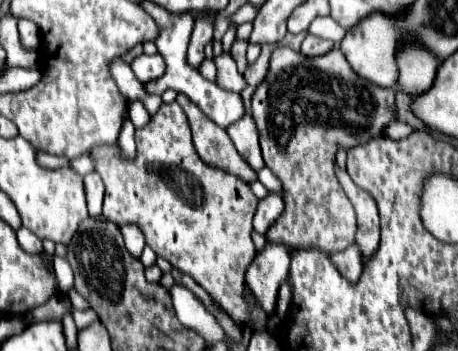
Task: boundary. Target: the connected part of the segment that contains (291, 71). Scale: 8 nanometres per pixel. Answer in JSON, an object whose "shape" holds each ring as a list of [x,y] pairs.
{"shape":[[[278,47],[272,53],[270,71],[252,97],[252,117],[260,133],[262,157],[266,167],[280,179],[284,199],[284,213],[266,231],[270,243],[288,245],[292,249],[320,249],[324,253],[338,253],[354,243],[356,211],[336,179],[334,155],[342,139],[362,139],[362,143],[366,143],[382,135],[382,129],[392,121],[390,107],[394,109],[394,93],[394,89],[380,89],[356,77],[340,49],[332,49],[320,57],[304,57],[288,47]]]}

